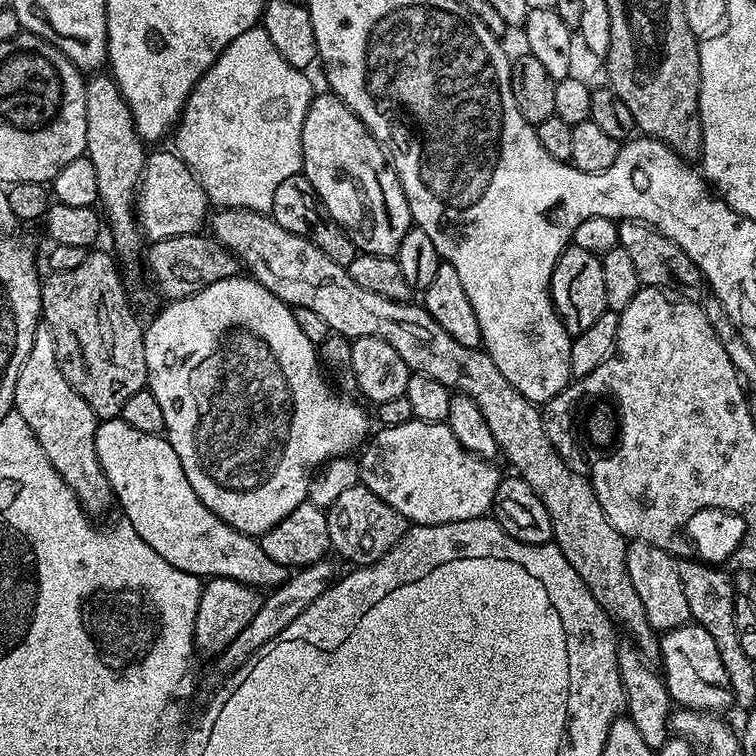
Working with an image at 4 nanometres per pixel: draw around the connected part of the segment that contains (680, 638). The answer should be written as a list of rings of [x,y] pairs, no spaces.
[[[695,622],[683,624],[663,633],[659,642],[659,663],[664,664],[664,685],[668,688],[673,705],[713,714],[724,714],[728,707],[733,707],[730,677],[726,675],[726,666],[722,666],[722,658],[718,654],[718,645],[715,644],[714,638],[710,638],[709,632],[703,626]]]

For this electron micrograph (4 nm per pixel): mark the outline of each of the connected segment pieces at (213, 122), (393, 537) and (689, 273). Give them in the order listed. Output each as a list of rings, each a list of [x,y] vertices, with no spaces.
[[[257,26],[246,30],[246,34],[238,34],[238,38],[234,38],[234,42],[230,42],[230,46],[226,46],[226,50],[222,50],[222,54],[214,62],[214,66],[210,66],[210,70],[206,70],[206,74],[194,86],[184,107],[184,113],[180,115],[180,122],[174,129],[174,137],[176,136],[174,151],[177,156],[182,158],[182,162],[186,162],[188,169],[196,175],[202,190],[217,209],[245,208],[251,212],[271,213],[274,206],[274,190],[278,190],[278,186],[282,182],[286,182],[286,178],[297,175],[303,169],[302,122],[306,118],[306,110],[312,105],[314,95],[311,82],[304,76],[307,75],[301,69],[290,66],[290,62],[286,62],[286,58],[282,58],[282,54],[278,54],[278,49],[275,48],[274,42],[270,42],[270,34],[266,34],[264,27]]]
[[[359,482],[350,486],[350,490],[345,490],[327,508],[326,515],[331,551],[337,552],[344,560],[353,560],[351,563],[356,566],[373,564],[375,560],[380,560],[382,554],[389,552],[410,527],[409,521],[405,520],[402,514],[398,514],[394,506],[386,506],[382,498],[378,498]]]
[[[637,220],[619,221],[620,242],[619,247],[630,253],[630,259],[634,262],[634,270],[638,270],[638,278],[641,285],[646,288],[663,288],[677,297],[699,301],[706,292],[706,281],[698,266],[666,234],[654,230],[648,224],[643,224]]]

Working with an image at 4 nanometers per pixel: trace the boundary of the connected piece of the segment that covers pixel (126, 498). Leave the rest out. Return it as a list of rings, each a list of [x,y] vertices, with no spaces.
[[[119,418],[100,420],[96,425],[94,446],[98,450],[98,462],[112,487],[115,503],[124,511],[123,519],[142,538],[142,542],[146,542],[150,550],[162,554],[162,558],[166,558],[170,566],[178,566],[178,570],[191,578],[221,576],[234,582],[249,584],[257,590],[277,588],[288,579],[289,569],[274,562],[274,558],[270,558],[270,554],[262,550],[257,537],[248,536],[222,522],[222,518],[218,518],[218,514],[211,512],[198,498],[198,494],[194,494],[194,486],[190,486],[178,462],[178,454],[174,454],[174,446],[170,446],[163,435],[142,434],[142,430],[134,430],[134,426]]]

